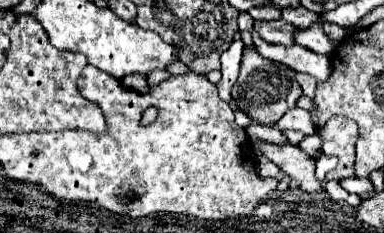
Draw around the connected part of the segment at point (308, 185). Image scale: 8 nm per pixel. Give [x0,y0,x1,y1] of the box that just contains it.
[253,140,325,192]

